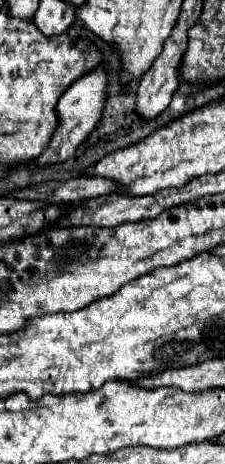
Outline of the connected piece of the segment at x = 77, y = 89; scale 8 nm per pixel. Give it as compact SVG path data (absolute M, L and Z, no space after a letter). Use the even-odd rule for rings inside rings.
M98 67L98 69L90 71L88 75L80 77L80 81L74 81L56 105L58 127L52 133L52 139L50 139L46 151L36 159L36 167L46 167L46 165L56 165L56 163L68 161L76 153L76 147L98 125L100 115L102 115L102 107L104 107L104 99L106 99L106 71L102 67Z

